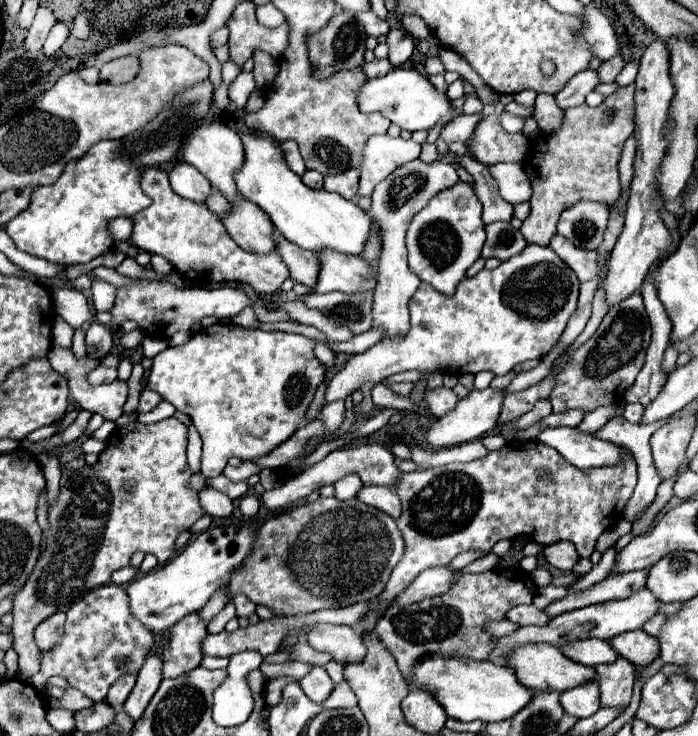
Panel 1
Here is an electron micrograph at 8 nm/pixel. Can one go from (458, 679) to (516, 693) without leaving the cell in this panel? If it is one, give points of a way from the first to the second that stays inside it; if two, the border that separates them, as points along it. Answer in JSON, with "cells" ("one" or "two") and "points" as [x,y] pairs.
{"cells":"one","points":[[462,689]]}

